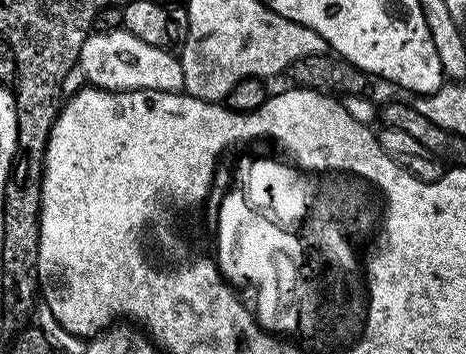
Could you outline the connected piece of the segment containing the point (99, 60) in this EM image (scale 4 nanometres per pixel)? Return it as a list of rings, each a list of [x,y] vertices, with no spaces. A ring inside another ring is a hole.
[[[124,27],[112,29],[110,33],[90,32],[81,48],[79,66],[92,88],[109,89],[112,93],[140,89],[181,93],[185,88],[180,60],[170,50],[151,47],[151,43],[135,39],[135,35],[128,33]]]

